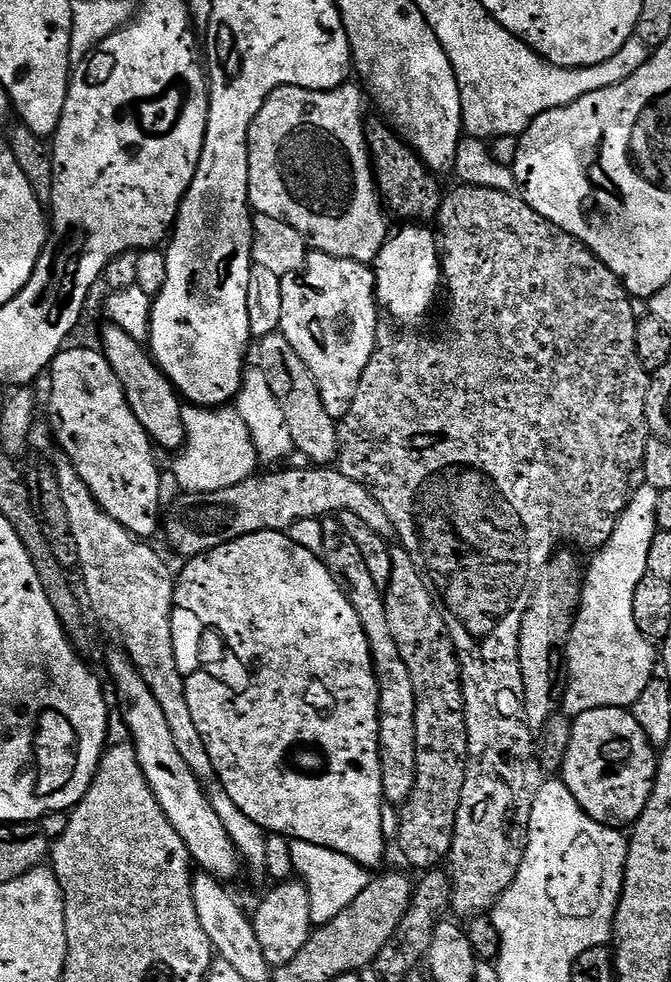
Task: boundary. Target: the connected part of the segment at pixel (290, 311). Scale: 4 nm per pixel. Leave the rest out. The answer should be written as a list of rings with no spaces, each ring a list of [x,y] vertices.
[[[312,250],[300,271],[281,276],[280,280],[282,318],[279,332],[284,335],[286,342],[290,342],[290,346],[294,346],[294,350],[298,350],[302,362],[310,366],[310,374],[314,374],[314,382],[318,382],[326,414],[339,422],[350,410],[358,394],[358,382],[376,349],[376,333],[381,323],[381,313],[376,303],[376,273],[369,265],[357,260]]]

